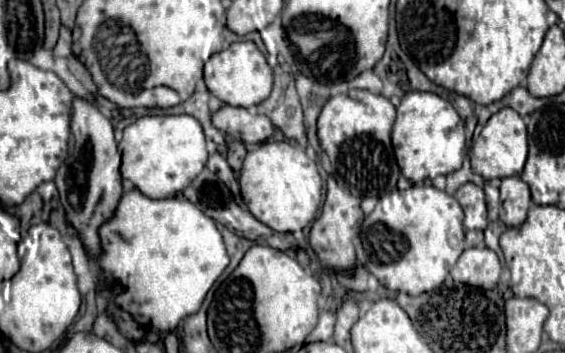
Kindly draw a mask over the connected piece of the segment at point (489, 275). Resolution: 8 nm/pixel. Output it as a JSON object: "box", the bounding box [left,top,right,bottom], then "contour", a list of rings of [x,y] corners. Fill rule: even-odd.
{"box":[450,247,500,289],"contour":[[[470,247],[464,249],[456,265],[450,269],[454,281],[462,281],[464,285],[494,289],[500,279],[500,259],[488,247]]]}

